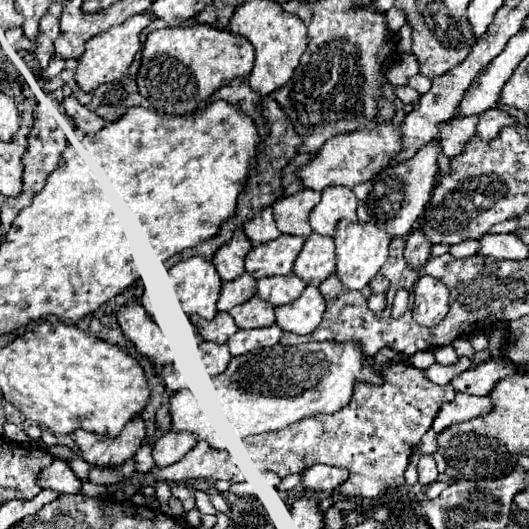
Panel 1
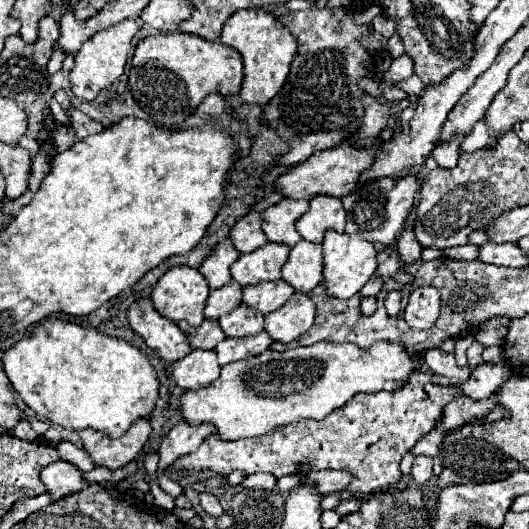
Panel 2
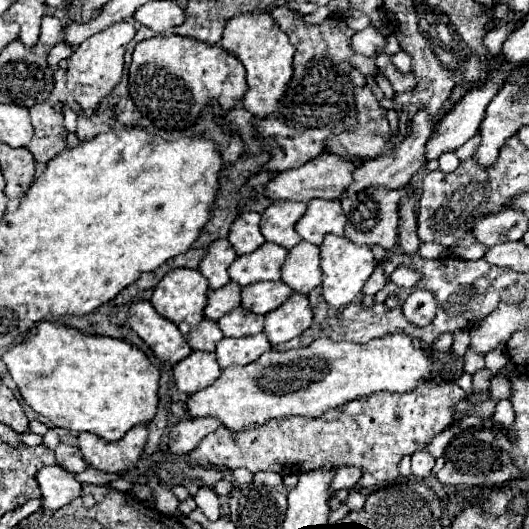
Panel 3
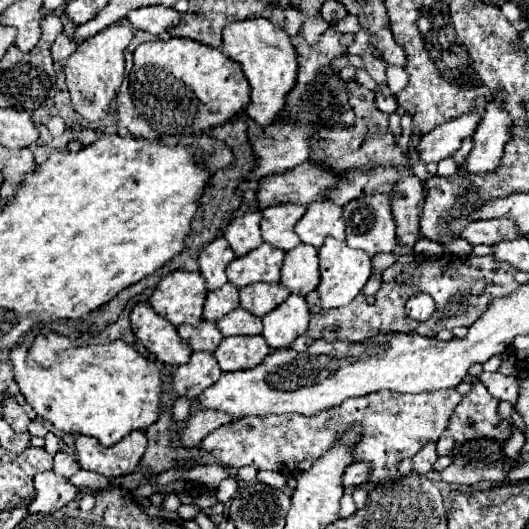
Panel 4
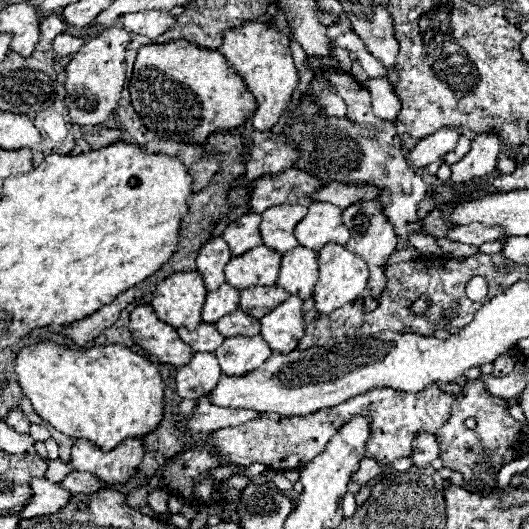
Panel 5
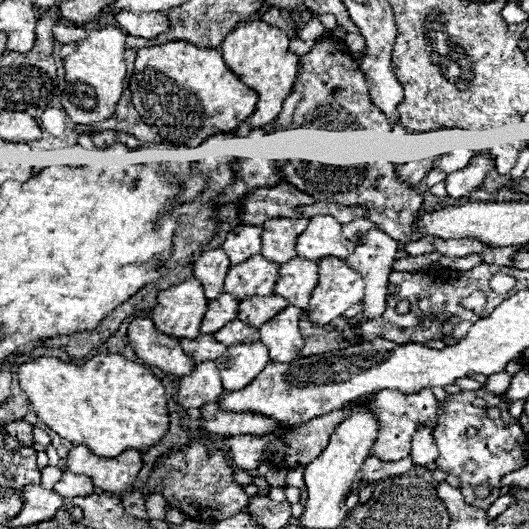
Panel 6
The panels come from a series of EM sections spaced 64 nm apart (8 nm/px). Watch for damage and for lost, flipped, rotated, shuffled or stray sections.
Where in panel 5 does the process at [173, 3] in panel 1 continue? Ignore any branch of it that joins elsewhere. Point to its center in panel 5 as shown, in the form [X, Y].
[153, 24]

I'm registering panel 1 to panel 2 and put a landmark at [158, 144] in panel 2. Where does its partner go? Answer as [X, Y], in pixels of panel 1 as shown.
[166, 139]

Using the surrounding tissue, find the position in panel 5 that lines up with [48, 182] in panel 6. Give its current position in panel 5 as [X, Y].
[48, 176]

